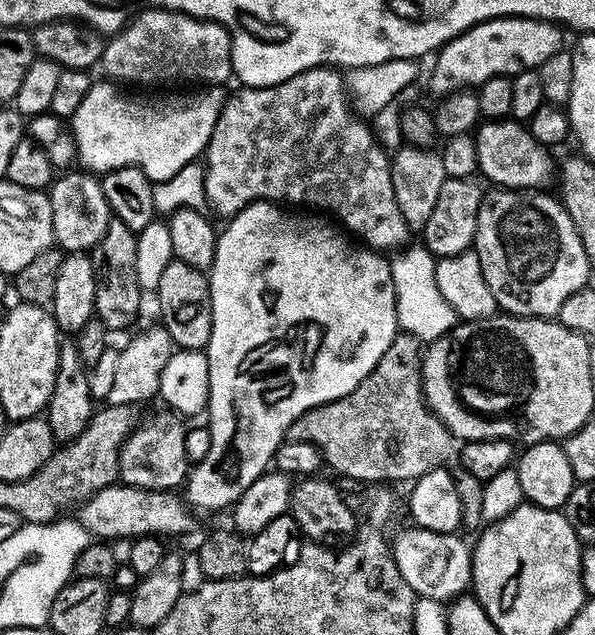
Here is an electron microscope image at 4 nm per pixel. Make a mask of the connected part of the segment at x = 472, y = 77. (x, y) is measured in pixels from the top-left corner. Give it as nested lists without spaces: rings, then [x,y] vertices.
[[[500,16],[485,20],[452,38],[433,57],[430,88],[435,97],[447,96],[459,88],[473,89],[493,76],[513,78],[521,72],[537,70],[552,54],[563,51],[563,29],[548,20],[532,20],[529,16]]]

